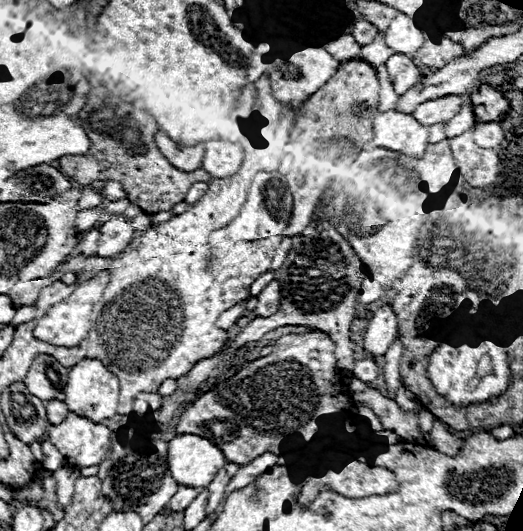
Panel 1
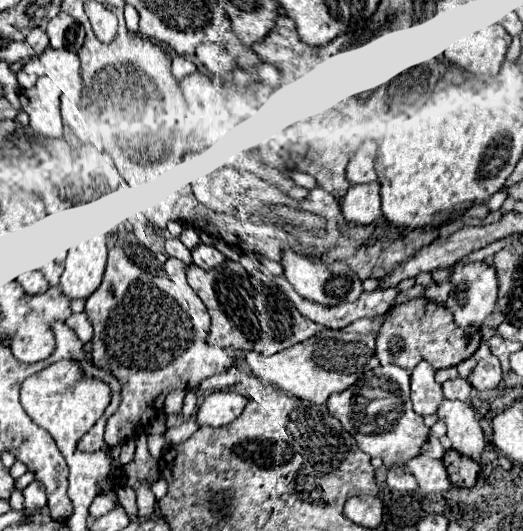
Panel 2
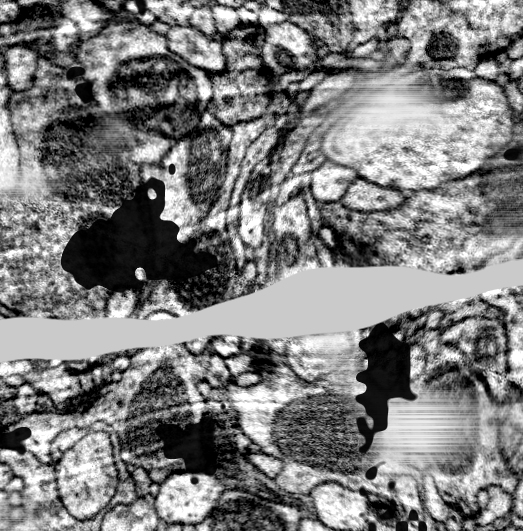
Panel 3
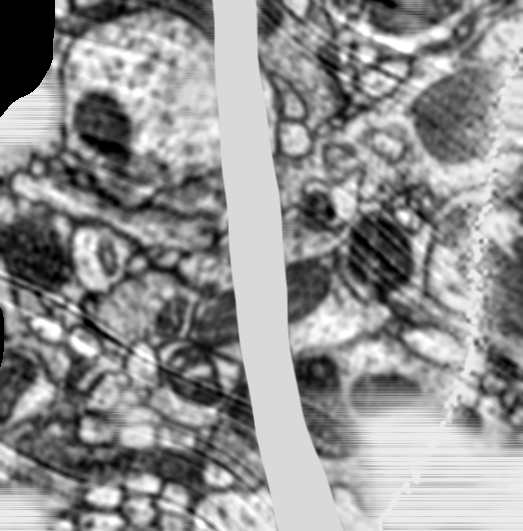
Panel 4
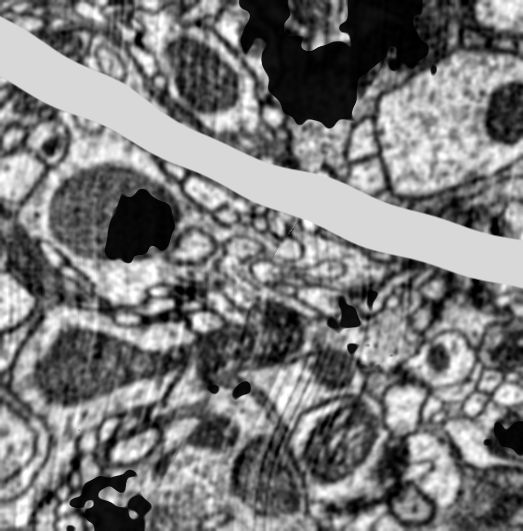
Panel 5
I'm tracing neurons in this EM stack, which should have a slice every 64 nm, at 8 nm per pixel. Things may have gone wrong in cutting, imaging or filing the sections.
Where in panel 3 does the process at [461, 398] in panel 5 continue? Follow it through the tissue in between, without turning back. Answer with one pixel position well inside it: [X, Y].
[248, 14]

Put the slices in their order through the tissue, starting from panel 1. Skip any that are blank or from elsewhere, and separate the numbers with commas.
1, 4, 2, 3, 5

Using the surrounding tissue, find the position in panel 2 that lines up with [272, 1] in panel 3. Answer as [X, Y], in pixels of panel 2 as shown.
[506, 334]

